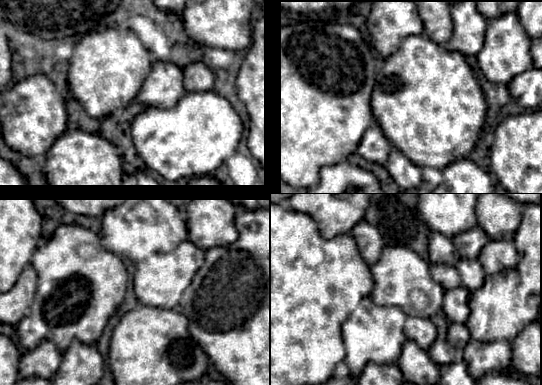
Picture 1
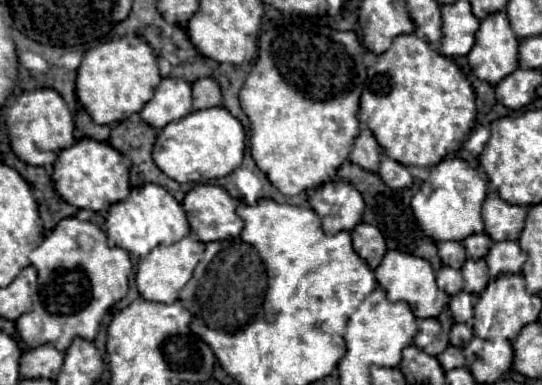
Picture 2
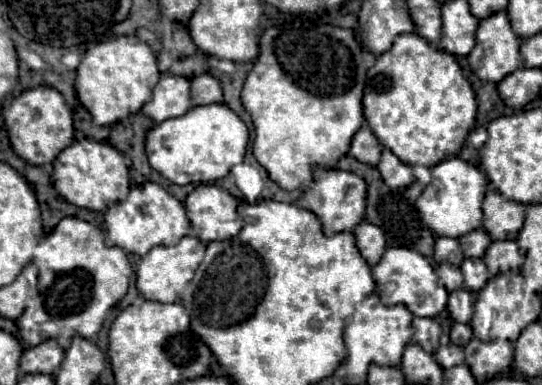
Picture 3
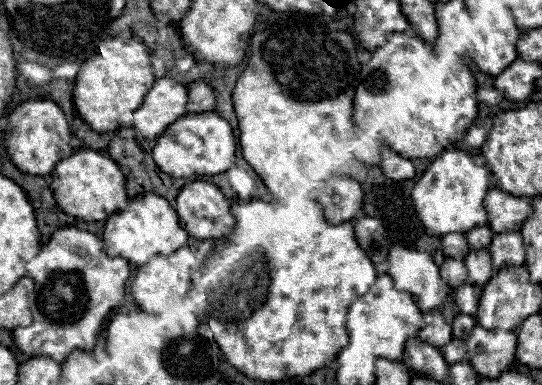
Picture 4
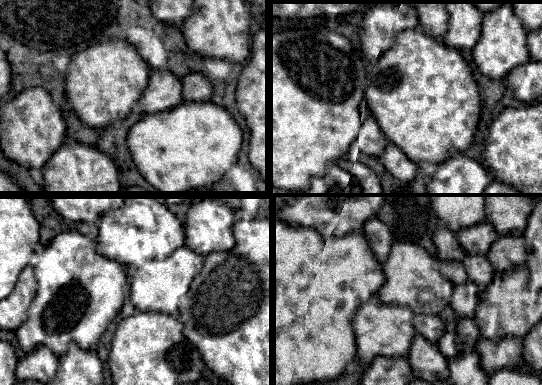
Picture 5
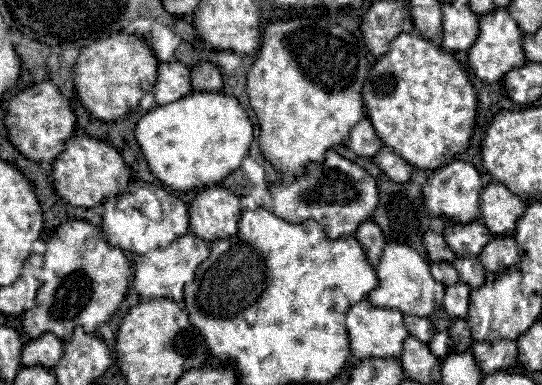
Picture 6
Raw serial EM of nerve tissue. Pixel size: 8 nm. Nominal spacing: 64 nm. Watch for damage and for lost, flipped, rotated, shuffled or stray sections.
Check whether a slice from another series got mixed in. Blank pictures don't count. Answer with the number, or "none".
none

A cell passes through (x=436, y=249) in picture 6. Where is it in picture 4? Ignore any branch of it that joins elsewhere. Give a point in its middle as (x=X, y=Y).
(x=455, y=245)

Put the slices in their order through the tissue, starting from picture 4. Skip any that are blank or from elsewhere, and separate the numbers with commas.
4, 2, 3, 1, 5, 6

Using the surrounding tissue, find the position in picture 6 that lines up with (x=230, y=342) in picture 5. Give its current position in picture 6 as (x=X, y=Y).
(x=235, y=329)

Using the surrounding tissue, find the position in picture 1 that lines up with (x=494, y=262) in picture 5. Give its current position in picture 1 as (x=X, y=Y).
(x=484, y=266)

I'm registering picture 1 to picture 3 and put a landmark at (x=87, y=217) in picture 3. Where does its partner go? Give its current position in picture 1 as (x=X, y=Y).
(x=85, y=224)

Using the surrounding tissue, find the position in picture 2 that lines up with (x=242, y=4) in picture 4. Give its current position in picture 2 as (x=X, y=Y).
(x=248, y=7)

